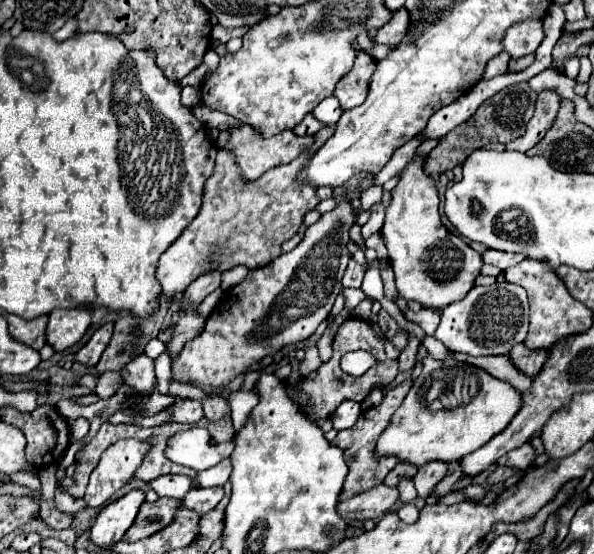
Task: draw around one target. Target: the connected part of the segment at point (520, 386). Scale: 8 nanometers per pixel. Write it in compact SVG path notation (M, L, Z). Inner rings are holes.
M452 354L452 358L466 362L466 364L472 364L476 368L482 368L490 376L494 376L502 382L508 382L510 386L514 386L520 392L524 392L532 386L532 378L528 378L520 370L516 370L512 366L512 362L508 362L506 356L478 356L478 358L474 358L474 356L466 356L466 354Z

